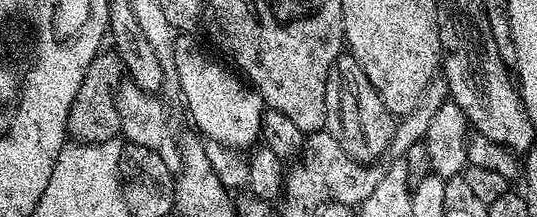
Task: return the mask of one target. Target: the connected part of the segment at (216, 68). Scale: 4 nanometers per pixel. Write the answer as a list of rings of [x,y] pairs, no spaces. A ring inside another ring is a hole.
[[[181,36],[178,39],[173,46],[173,66],[177,69],[177,82],[185,97],[185,106],[194,124],[202,130],[200,133],[206,139],[221,142],[240,152],[245,150],[244,146],[252,147],[252,142],[261,138],[261,118],[266,111],[261,95],[252,85],[242,81],[224,61],[208,58],[193,43],[196,41],[192,37]]]

